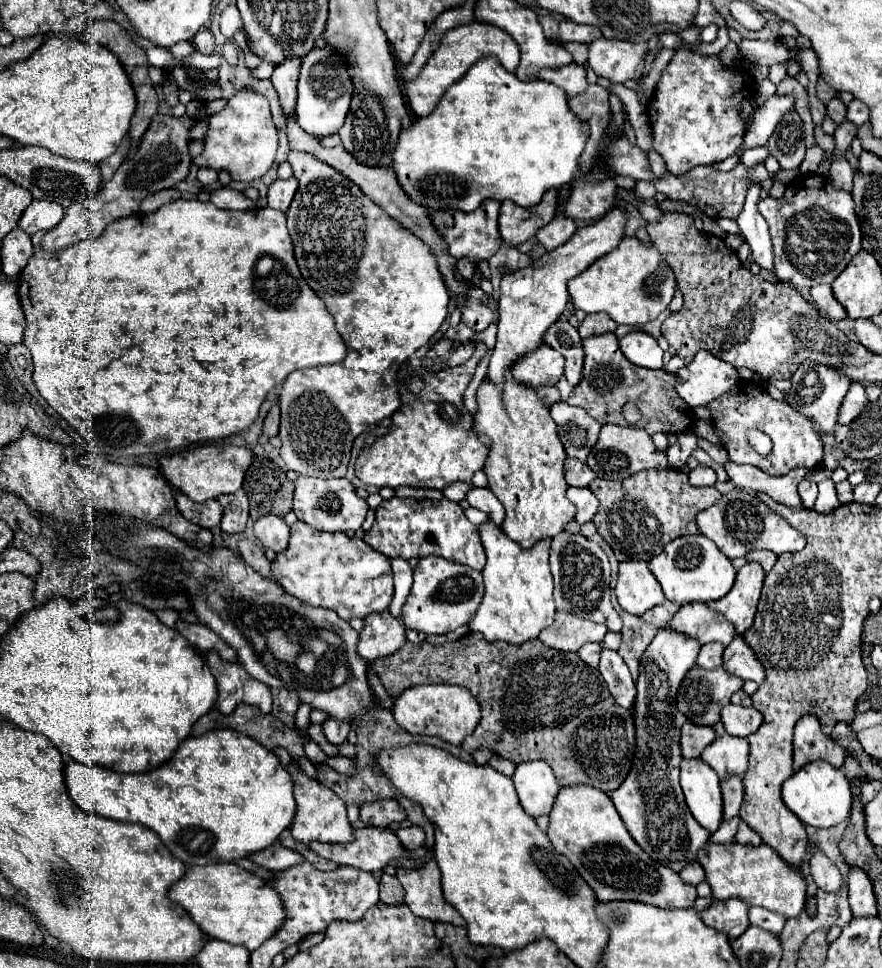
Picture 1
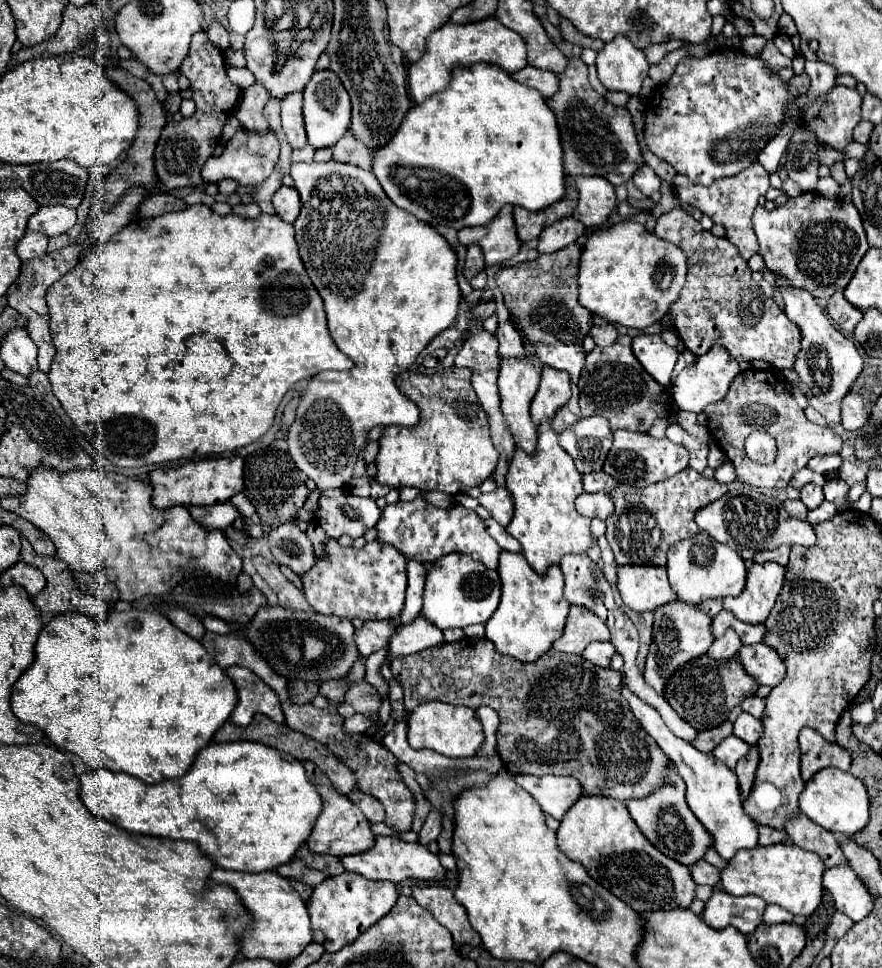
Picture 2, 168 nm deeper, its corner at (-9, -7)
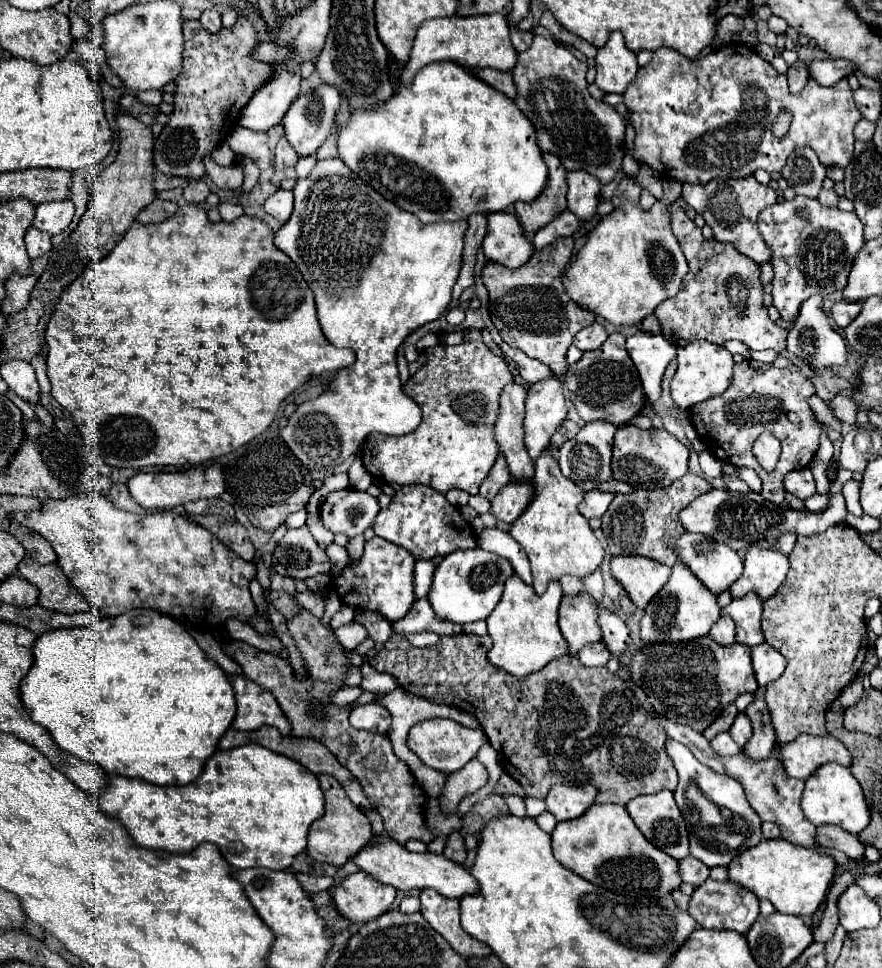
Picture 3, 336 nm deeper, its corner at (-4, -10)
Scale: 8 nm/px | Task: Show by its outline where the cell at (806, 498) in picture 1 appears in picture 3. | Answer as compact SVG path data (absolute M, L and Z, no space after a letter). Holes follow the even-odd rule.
M802 468L802 470L788 472L788 476L786 476L786 480L784 480L784 488L786 488L786 492L798 496L800 500L810 498L810 496L816 492L814 478L812 478L810 468Z

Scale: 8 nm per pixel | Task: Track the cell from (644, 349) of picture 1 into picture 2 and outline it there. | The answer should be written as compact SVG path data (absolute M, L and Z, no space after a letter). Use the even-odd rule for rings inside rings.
M639 335L633 339L633 353L655 381L659 381L663 387L669 387L679 355L675 347L665 345L659 335Z

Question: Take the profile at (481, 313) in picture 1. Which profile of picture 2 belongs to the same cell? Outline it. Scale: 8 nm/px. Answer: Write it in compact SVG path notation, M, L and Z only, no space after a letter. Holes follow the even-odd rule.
M509 321L499 323L495 337L499 341L499 353L505 355L513 355L513 357L521 357L523 355L523 343L517 335L517 331L513 329L513 325L509 325Z

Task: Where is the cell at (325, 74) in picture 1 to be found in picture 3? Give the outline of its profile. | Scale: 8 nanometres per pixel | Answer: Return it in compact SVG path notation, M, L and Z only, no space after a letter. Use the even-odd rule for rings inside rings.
M328 84L316 88L314 92L298 96L292 102L292 106L288 108L288 112L286 112L284 120L282 120L282 128L284 128L286 140L298 152L298 156L312 156L324 144L324 140L328 138L330 128L334 124L338 104L340 104L340 92L338 92L338 88L328 86Z

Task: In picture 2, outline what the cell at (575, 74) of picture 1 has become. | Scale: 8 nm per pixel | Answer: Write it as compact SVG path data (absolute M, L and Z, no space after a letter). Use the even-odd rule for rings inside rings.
M527 65L521 71L513 73L513 79L517 79L519 83L525 83L525 85L535 87L545 97L553 97L559 91L559 77L555 73L543 71L543 69L535 69L531 65Z

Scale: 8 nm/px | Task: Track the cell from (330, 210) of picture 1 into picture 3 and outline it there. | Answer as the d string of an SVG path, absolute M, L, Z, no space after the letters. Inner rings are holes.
M338 158L320 160L306 178L298 178L294 188L294 212L274 234L274 244L292 258L314 292L318 320L328 342L334 346L348 346L356 354L356 362L338 372L330 390L316 400L300 404L288 418L286 428L280 430L284 442L308 470L332 472L348 456L358 452L370 432L402 436L416 430L422 422L420 406L402 392L396 350L410 332L436 320L448 308L452 286L458 280L462 266L466 228L468 220L458 224L422 224L412 212L382 198Z

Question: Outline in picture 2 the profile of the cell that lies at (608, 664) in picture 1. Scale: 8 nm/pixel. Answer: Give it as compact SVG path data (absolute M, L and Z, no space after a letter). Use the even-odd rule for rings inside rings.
M623 683L623 697L629 703L629 709L635 715L635 719L641 723L641 727L657 741L657 745L667 753L667 757L671 757L671 761L677 763L679 775L683 777L683 781L687 785L687 803L691 807L691 811L695 813L695 817L713 835L713 847L717 849L717 853L725 861L729 861L737 851L757 847L757 825L743 811L735 773L731 769L727 769L721 761L717 761L713 755L701 753L691 743L675 737L667 729L667 725L663 725L663 719L659 717L659 713L655 713L655 709L651 709L651 705L647 705L635 693L631 693L625 683Z

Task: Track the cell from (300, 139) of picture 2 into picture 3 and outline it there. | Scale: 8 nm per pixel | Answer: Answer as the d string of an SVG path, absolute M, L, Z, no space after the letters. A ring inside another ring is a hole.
M282 138L276 146L276 154L274 154L274 168L276 170L282 170L282 168L290 168L290 166L296 166L298 162L298 156L294 152L294 148L290 148L290 144Z

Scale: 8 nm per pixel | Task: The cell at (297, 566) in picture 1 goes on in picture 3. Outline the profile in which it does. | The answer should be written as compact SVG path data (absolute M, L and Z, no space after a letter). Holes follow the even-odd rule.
M374 536L366 542L364 556L358 562L350 564L340 578L332 580L332 586L338 592L340 600L344 600L348 606L368 608L394 622L406 616L414 604L414 564L416 560L410 556L410 552ZM354 590L360 592L360 596Z

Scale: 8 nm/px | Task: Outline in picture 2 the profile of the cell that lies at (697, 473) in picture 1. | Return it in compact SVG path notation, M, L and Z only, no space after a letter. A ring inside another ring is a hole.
M725 463L723 467L719 467L715 471L715 481L719 481L719 483L731 483L731 481L735 481L735 469L733 469L733 465Z

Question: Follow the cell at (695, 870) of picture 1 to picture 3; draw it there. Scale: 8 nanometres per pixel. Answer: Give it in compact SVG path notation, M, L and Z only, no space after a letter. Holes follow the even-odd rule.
M686 856L684 860L678 862L678 872L680 872L682 882L690 882L694 886L700 886L708 878L710 868L706 864L702 864L698 858Z

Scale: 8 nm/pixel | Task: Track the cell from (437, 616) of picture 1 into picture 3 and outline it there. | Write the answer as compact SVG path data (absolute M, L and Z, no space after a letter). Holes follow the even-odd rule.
M480 546L470 548L470 550L458 550L458 552L448 554L438 564L428 600L434 608L434 612L440 618L446 618L450 622L466 624L466 622L484 620L490 616L490 612L500 602L504 582L510 576L514 576L514 568L506 558L502 558L494 552L488 552L488 550L482 550Z

